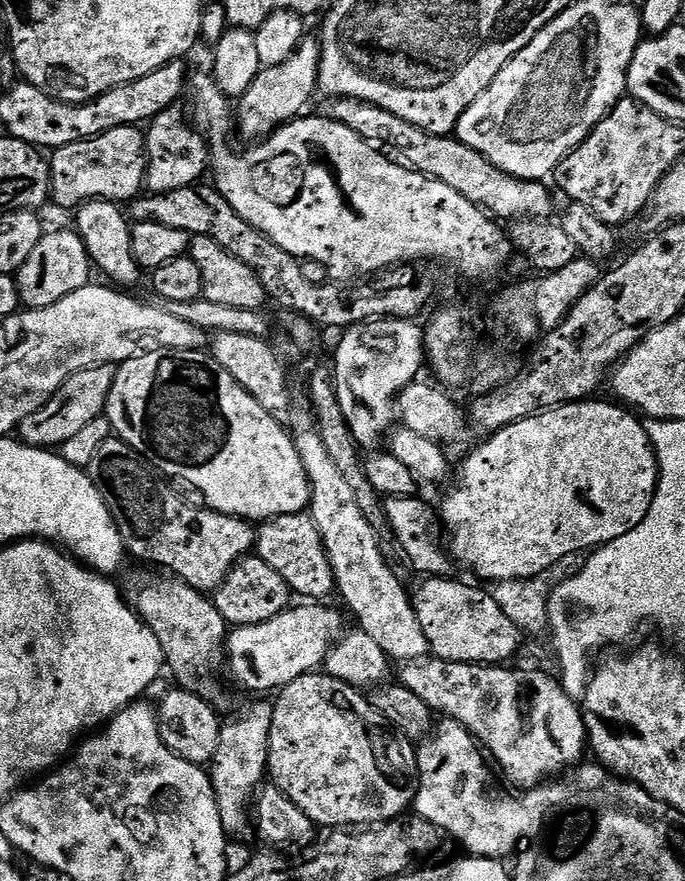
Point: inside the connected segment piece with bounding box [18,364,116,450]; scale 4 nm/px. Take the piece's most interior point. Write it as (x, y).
(85, 395)

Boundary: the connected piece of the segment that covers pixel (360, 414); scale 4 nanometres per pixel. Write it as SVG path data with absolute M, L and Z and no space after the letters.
M415 319L367 320L361 324L356 324L352 328L343 329L341 336L344 337L336 344L334 379L338 402L342 405L342 414L346 414L346 422L361 449L376 450L383 445L380 444L383 440L385 443L390 429L398 420L400 391L413 384L423 373L420 371L426 368L424 328L421 325L416 325L416 323Z

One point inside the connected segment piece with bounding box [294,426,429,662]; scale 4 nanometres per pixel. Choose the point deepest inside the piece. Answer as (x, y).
(384, 609)

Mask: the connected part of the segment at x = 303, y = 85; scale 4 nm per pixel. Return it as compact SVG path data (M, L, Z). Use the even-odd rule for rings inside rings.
M306 38L296 47L294 54L290 58L286 58L286 62L282 62L278 66L270 66L269 68L261 67L258 78L254 78L254 82L250 82L250 90L246 90L246 94L242 94L238 98L238 107L234 112L234 124L242 135L248 139L248 142L256 142L261 138L267 138L276 131L277 128L284 124L291 124L293 120L305 115L308 103L312 100L312 95L318 92L320 83L320 41L316 38Z

